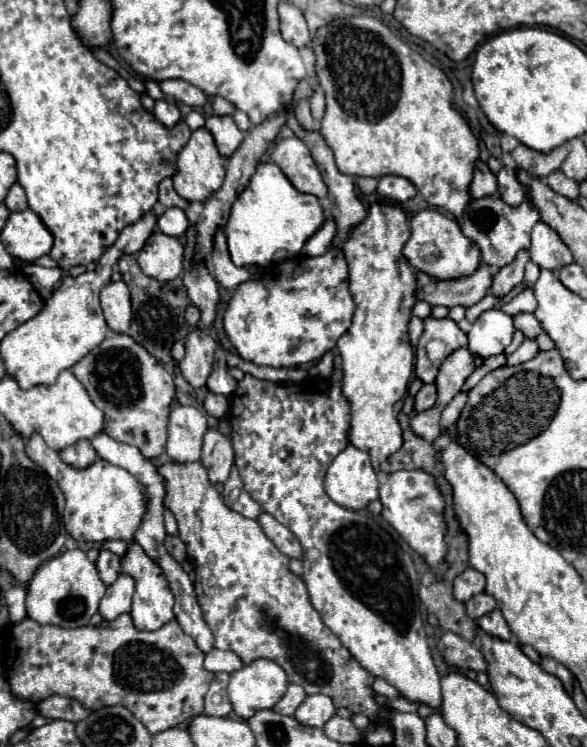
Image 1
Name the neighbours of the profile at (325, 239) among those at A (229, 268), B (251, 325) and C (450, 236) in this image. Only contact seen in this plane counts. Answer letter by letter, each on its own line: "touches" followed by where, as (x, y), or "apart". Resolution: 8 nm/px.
A: apart
B: touches (318, 254)
C: apart

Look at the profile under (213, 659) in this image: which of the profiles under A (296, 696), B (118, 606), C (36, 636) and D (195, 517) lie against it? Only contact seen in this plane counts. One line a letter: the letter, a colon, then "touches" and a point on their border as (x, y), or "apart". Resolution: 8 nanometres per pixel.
A: apart
B: apart
C: touches (205, 667)
D: touches (230, 650)

